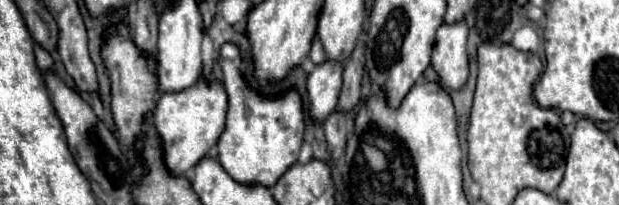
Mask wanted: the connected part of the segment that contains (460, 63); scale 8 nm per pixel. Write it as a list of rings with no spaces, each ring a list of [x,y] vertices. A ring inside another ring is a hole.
[[[464,21],[446,25],[436,31],[436,45],[432,51],[432,67],[440,77],[442,87],[462,89],[468,81],[468,55],[466,55],[468,27]]]

